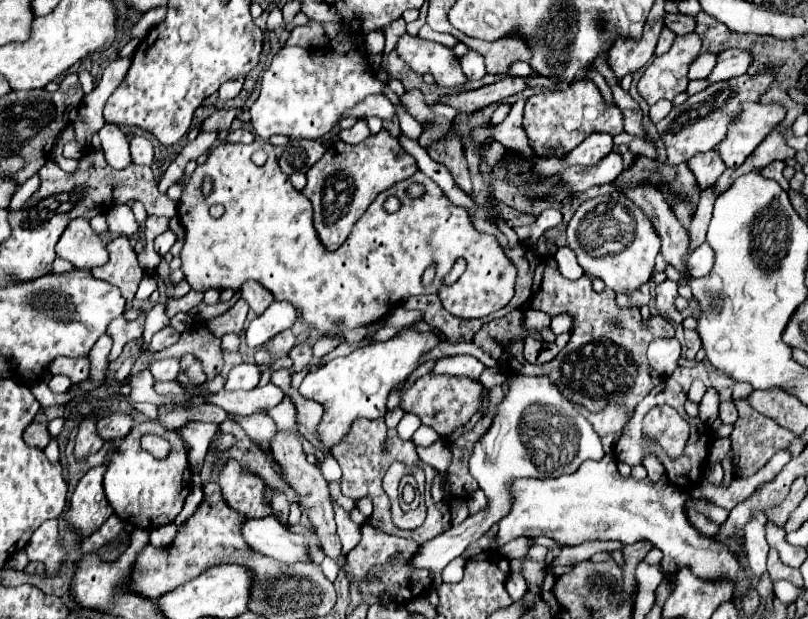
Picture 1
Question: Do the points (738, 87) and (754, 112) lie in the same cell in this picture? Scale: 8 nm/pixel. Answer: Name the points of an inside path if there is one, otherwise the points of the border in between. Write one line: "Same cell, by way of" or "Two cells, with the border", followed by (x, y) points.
Two cells, with the border (714, 149), (726, 136), (727, 130), (735, 116), (738, 116), (741, 102), (758, 102), (760, 100)

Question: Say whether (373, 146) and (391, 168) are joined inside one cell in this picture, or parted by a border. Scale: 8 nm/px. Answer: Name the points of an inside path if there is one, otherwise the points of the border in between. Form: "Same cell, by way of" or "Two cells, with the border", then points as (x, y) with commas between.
Same cell, by way of (386, 156)

